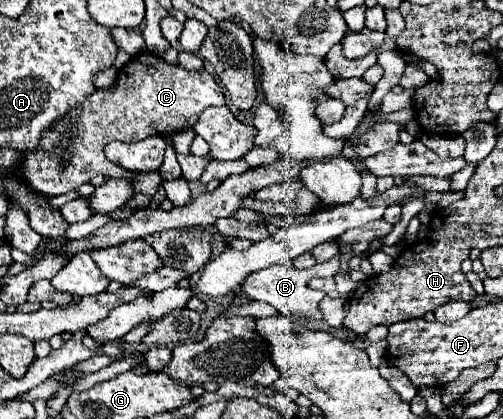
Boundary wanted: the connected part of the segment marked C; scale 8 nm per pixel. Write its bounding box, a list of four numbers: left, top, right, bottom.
[21,53,225,195]

